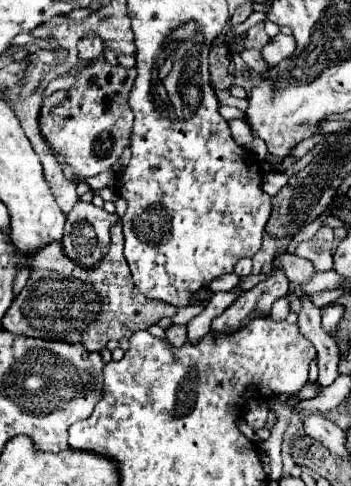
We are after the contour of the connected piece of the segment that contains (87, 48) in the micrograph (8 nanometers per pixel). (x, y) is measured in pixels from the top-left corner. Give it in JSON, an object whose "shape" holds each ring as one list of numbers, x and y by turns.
{"shape":[[95,36,83,38,83,42,79,42,77,48,79,48,79,60,85,64,91,64,95,58,99,58,103,54,103,44]]}

